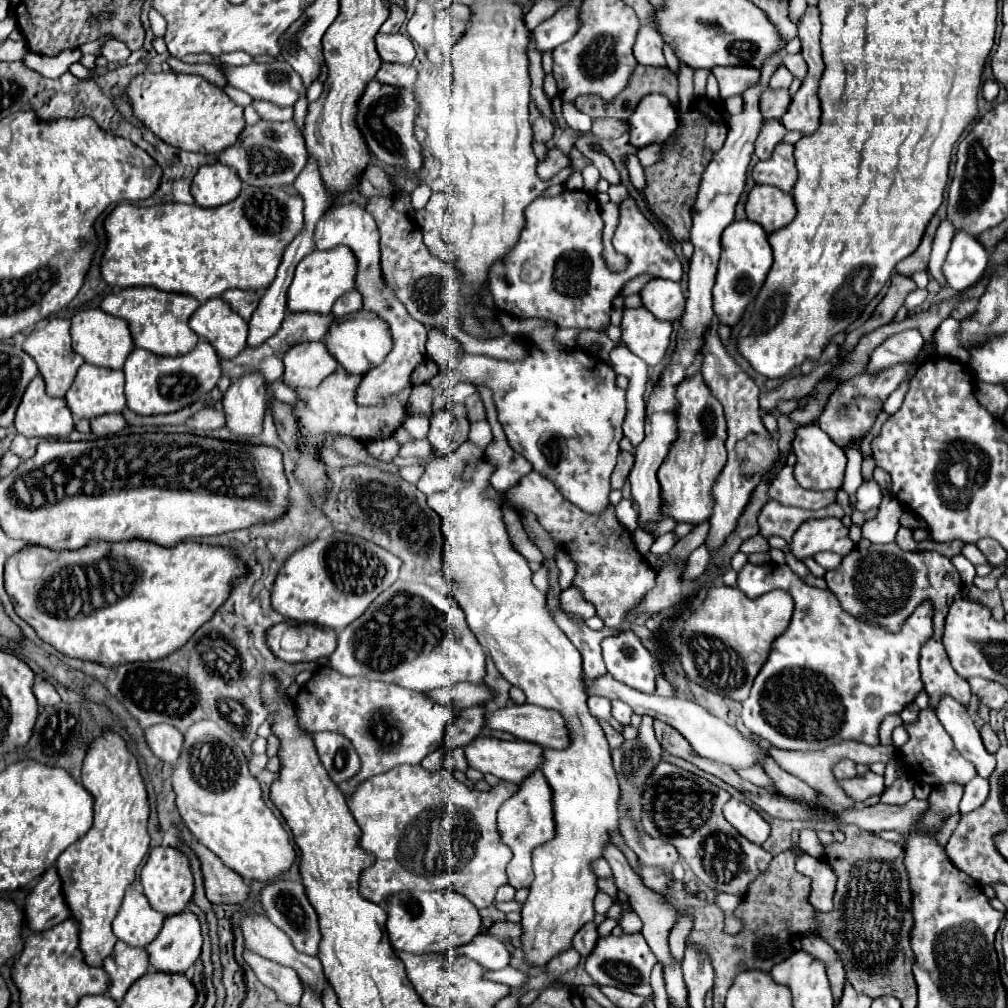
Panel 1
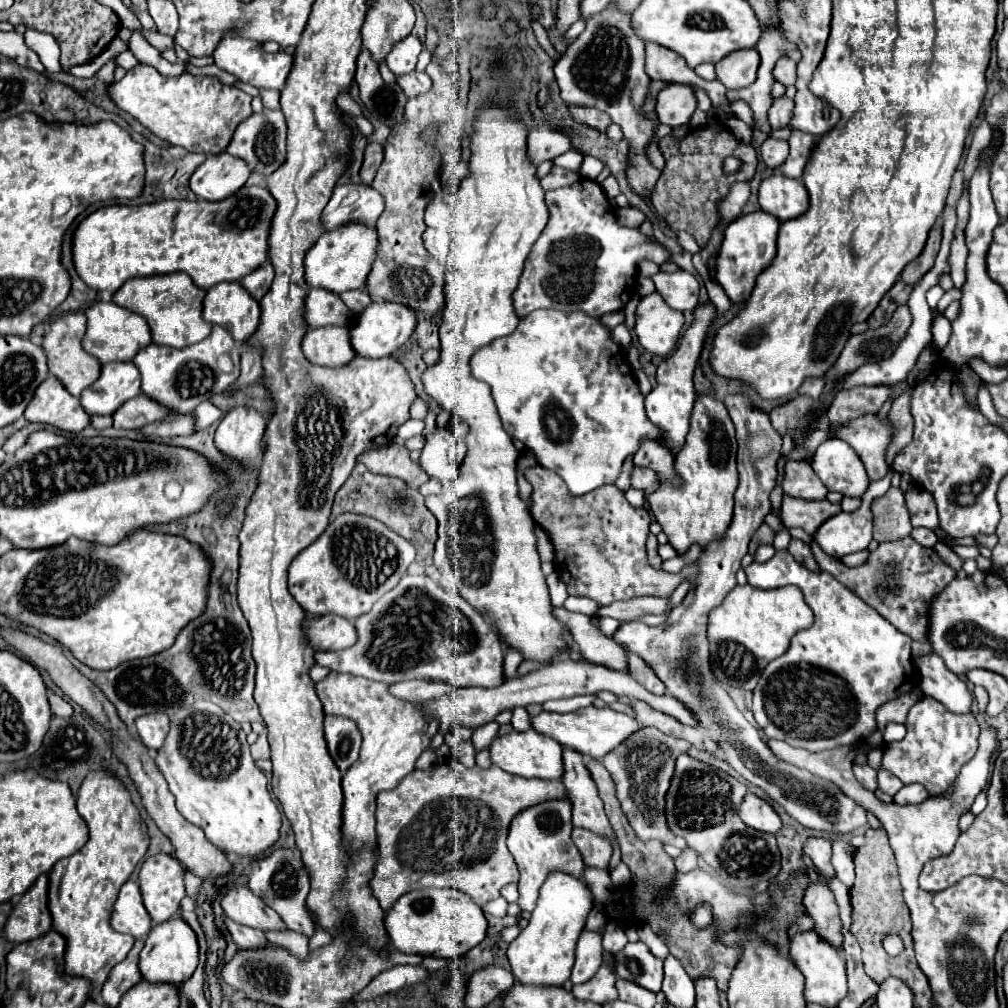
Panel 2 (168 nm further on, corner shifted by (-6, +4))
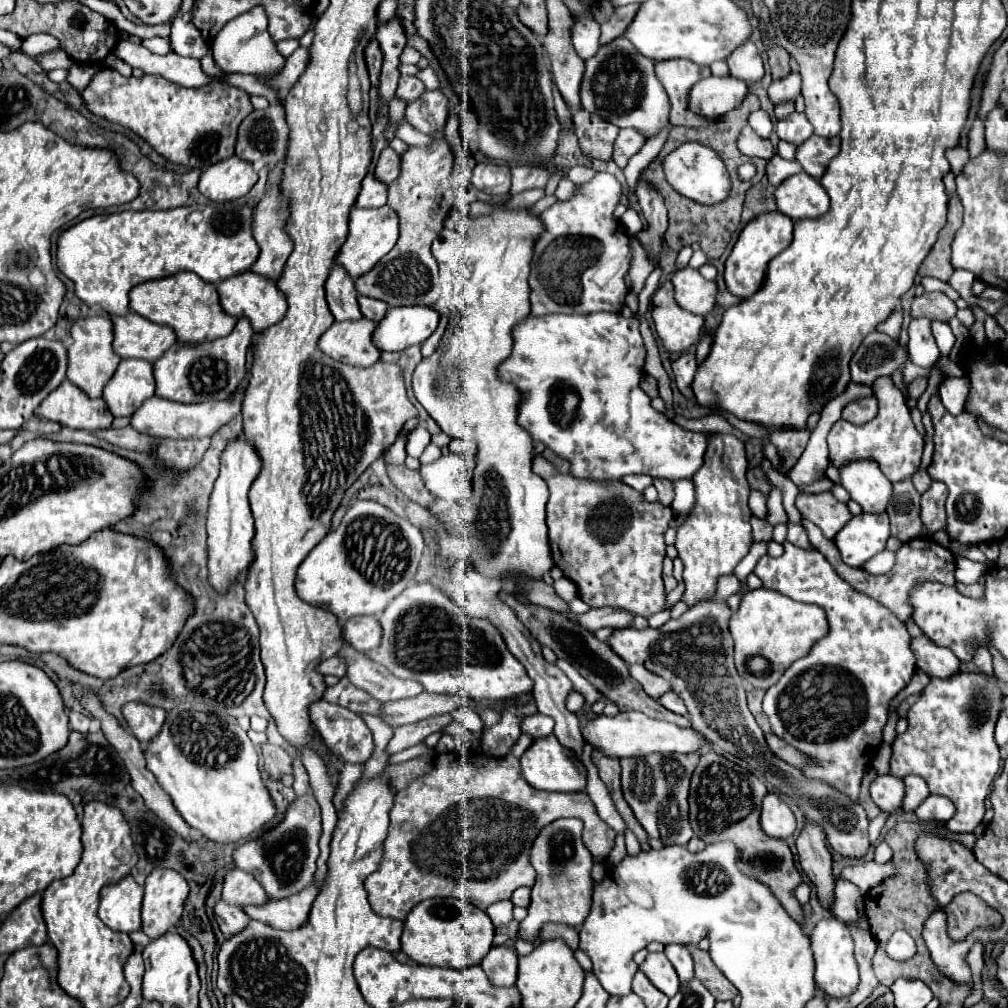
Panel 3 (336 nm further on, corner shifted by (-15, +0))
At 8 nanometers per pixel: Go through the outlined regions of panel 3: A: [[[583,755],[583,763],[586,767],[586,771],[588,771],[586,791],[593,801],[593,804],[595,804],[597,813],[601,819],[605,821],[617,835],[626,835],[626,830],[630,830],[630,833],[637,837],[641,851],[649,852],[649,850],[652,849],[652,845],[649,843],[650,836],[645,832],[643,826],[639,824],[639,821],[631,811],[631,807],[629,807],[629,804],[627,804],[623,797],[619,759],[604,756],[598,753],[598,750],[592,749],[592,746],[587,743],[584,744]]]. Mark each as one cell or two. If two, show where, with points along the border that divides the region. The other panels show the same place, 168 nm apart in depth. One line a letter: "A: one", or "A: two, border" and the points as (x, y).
A: two, border (593, 749), (590, 759), (597, 770), (598, 778), (608, 791), (614, 808), (628, 829)

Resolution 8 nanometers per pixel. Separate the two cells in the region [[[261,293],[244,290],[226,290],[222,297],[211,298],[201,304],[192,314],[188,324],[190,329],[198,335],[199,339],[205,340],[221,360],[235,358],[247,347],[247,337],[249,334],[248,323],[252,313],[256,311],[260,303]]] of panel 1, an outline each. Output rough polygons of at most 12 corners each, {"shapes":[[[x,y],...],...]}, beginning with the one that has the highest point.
{"shapes":[[[226,290],[221,297],[246,322],[260,303],[261,293]],[[221,297],[188,324],[221,360],[247,347],[248,323]]]}

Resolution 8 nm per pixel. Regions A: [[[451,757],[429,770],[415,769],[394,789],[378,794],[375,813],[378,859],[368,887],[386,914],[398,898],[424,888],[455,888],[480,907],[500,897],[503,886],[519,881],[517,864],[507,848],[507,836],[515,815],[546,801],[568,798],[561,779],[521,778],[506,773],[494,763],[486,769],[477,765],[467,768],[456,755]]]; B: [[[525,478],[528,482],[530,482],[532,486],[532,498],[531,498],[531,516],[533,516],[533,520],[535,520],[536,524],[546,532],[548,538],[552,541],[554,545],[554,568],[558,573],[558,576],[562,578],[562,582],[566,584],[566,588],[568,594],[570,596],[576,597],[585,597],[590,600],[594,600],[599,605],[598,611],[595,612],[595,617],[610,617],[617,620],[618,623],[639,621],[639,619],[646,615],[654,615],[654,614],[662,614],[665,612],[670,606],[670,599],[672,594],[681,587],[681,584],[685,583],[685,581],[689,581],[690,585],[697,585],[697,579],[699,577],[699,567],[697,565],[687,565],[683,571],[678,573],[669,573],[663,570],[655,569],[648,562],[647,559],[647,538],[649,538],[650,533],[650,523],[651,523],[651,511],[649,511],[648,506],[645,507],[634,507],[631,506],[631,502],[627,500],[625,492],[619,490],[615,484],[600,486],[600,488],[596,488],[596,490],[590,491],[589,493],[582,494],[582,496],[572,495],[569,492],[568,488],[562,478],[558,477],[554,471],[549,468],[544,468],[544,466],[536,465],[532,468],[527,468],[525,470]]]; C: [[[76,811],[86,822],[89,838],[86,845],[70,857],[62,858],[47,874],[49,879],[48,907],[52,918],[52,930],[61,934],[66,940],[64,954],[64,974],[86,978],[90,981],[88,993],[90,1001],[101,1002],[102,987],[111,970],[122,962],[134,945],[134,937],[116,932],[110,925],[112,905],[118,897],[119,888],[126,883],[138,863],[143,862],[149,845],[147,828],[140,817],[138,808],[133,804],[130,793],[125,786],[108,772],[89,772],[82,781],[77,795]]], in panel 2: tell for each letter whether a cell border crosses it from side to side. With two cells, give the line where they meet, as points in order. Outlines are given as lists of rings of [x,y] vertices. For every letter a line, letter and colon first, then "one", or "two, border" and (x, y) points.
A: one
B: two, border (668, 598), (637, 596), (626, 600), (612, 601), (607, 605), (599, 606)
C: one

